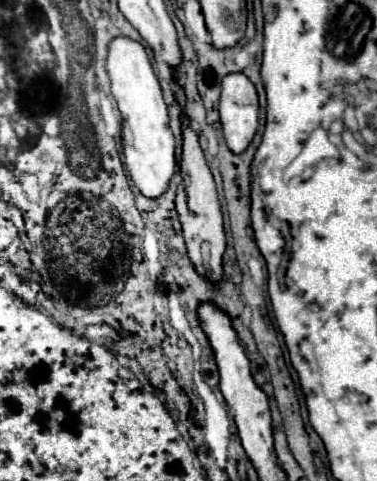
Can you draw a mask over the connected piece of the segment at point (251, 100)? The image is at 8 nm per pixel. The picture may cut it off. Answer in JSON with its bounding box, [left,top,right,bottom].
[220,74,258,154]

